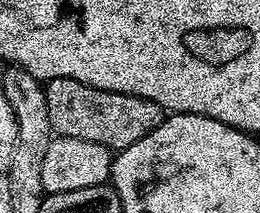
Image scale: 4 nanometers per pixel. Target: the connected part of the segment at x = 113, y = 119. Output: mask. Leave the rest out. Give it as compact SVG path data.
M74 78L49 80L44 84L44 93L46 110L50 114L50 126L56 136L86 138L86 142L98 142L113 150L134 146L138 138L146 138L150 130L161 124L166 115L165 109L146 98L98 90Z

